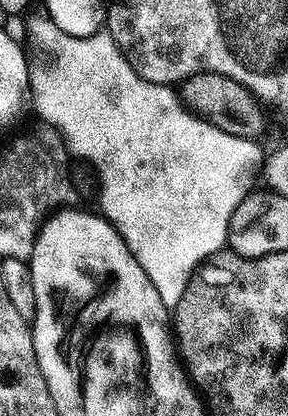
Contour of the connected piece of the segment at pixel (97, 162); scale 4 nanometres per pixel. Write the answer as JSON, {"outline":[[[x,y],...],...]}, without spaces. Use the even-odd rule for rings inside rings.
{"outline":[[[42,18],[42,20],[37,20],[30,26],[29,32],[55,59],[61,60],[58,64],[47,65],[38,76],[36,73],[32,77],[31,104],[37,107],[38,114],[54,128],[50,129],[56,133],[62,145],[72,155],[73,152],[77,155],[76,159],[78,161],[87,163],[92,168],[97,169],[99,201],[101,200],[100,215],[104,216],[116,232],[124,238],[127,250],[131,250],[135,262],[139,262],[139,266],[143,266],[143,274],[147,274],[147,278],[151,278],[151,286],[155,286],[163,306],[172,310],[175,306],[179,306],[179,298],[183,298],[183,290],[187,290],[187,282],[193,277],[193,273],[197,271],[198,267],[204,264],[210,256],[214,256],[216,252],[222,251],[226,247],[229,239],[231,214],[235,214],[235,206],[239,206],[239,202],[247,194],[246,189],[241,189],[241,176],[247,175],[256,164],[258,167],[263,160],[263,151],[261,152],[260,146],[257,145],[260,143],[256,139],[248,140],[242,136],[227,134],[223,130],[211,126],[204,116],[199,116],[196,112],[190,111],[186,107],[185,101],[170,85],[147,82],[147,78],[139,75],[131,66],[131,62],[127,62],[127,58],[121,53],[119,46],[107,30],[99,31],[94,36],[88,36],[87,38],[75,38],[56,28],[52,20]]]}

